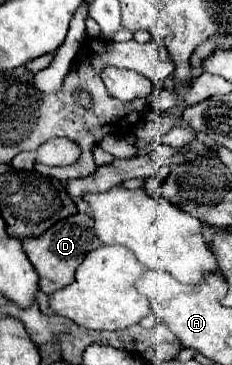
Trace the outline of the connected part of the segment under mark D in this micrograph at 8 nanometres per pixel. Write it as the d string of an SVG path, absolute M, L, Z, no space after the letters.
M74 214L74 216L54 224L46 232L46 236L22 240L22 248L26 250L28 260L32 262L34 270L40 276L40 290L46 294L54 294L60 288L72 284L74 272L82 264L86 254L100 248L100 246L102 246L102 242L98 242L98 236L94 232L94 218L88 214Z

